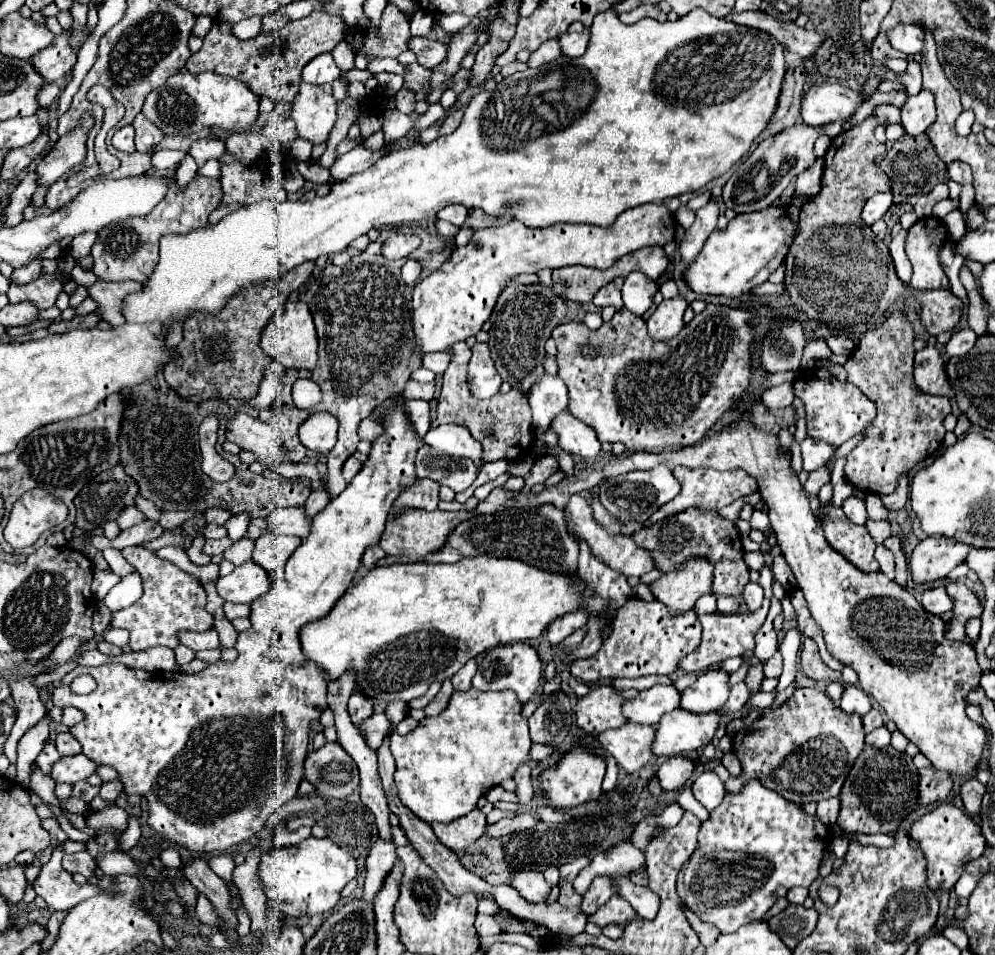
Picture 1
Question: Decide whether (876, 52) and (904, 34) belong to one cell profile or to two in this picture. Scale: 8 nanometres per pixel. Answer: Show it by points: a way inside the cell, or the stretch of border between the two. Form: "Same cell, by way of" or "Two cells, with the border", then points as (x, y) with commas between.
Two cells, with the border (884, 33), (887, 36), (888, 44), (890, 44), (890, 46), (893, 49), (896, 49), (899, 52), (903, 52), (908, 56)

